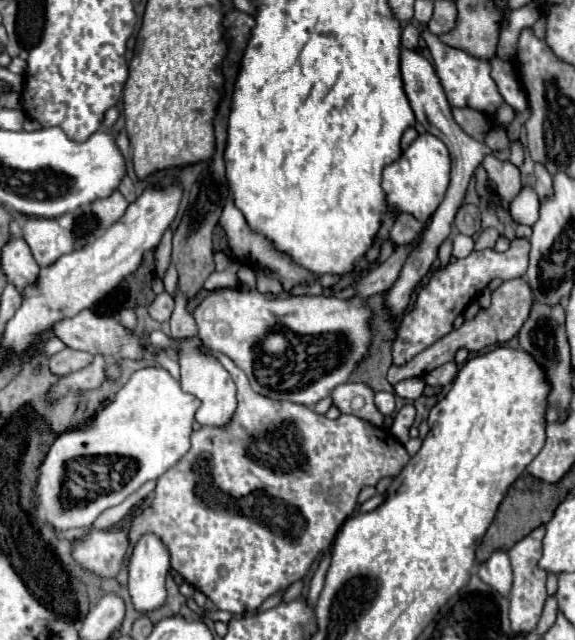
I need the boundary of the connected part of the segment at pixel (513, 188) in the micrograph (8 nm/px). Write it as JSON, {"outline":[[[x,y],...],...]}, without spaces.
{"outline":[[[494,156],[484,158],[482,166],[488,172],[490,182],[496,184],[496,192],[502,196],[504,202],[512,202],[520,190],[522,190],[522,178],[520,178],[520,170],[512,164],[512,162],[500,162]]]}

